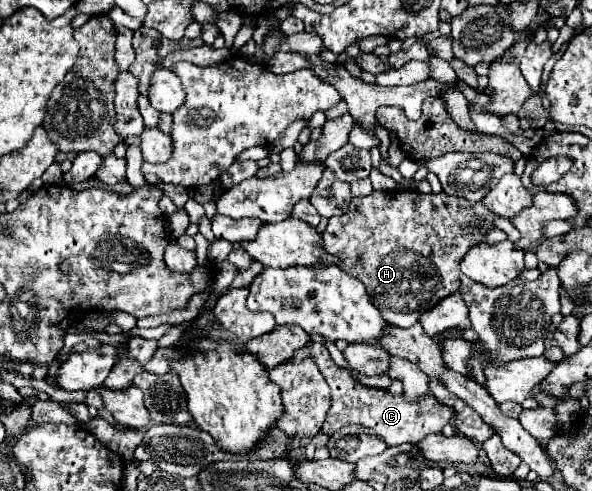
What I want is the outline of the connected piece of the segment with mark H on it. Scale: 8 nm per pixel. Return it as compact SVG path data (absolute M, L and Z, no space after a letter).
M405 190L371 192L369 196L351 200L351 204L349 204L349 208L347 208L345 214L329 218L329 224L327 224L325 232L323 232L323 250L329 252L329 254L333 254L333 256L337 256L337 258L341 260L341 262L337 264L341 270L345 270L345 272L347 272L349 276L353 276L353 278L359 278L359 280L365 284L367 294L369 294L373 306L381 312L381 316L385 318L385 322L395 324L395 326L401 326L401 328L409 328L409 326L413 326L413 324L417 322L417 318L421 316L421 312L433 308L441 298L445 298L445 296L449 296L449 294L453 294L453 292L459 290L459 278L457 278L457 276L461 274L461 272L459 272L459 262L461 262L465 250L469 250L469 246L479 244L479 242L483 240L485 232L487 232L489 228L493 228L493 220L495 220L495 218L497 218L497 216L489 214L489 210L485 210L481 204L471 204L471 202L461 200L461 198L447 196L445 192L439 192L439 194L421 194L421 192L417 192L417 190L407 190L407 192L405 192Z

